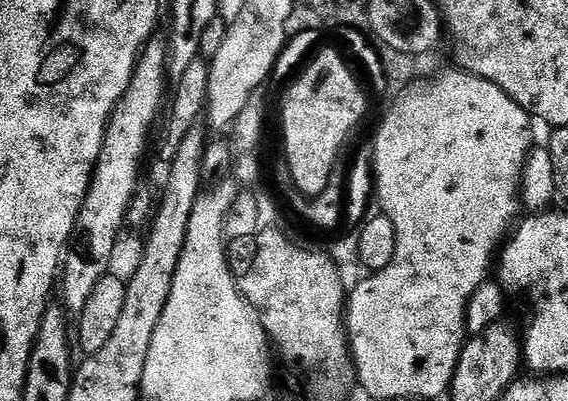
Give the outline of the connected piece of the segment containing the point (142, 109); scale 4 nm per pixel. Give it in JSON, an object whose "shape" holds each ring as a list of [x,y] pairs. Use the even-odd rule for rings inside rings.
{"shape":[[[148,45],[143,48],[135,72],[129,81],[129,89],[115,106],[111,120],[107,122],[105,141],[95,162],[95,172],[85,193],[85,201],[77,213],[75,228],[63,252],[61,264],[61,291],[66,314],[78,317],[85,309],[85,301],[93,294],[97,281],[108,274],[111,258],[115,255],[115,242],[119,239],[119,229],[124,226],[127,206],[135,192],[135,177],[139,171],[139,161],[147,147],[147,134],[159,115],[159,105],[163,101],[163,83],[168,80],[165,51],[162,46]]]}

